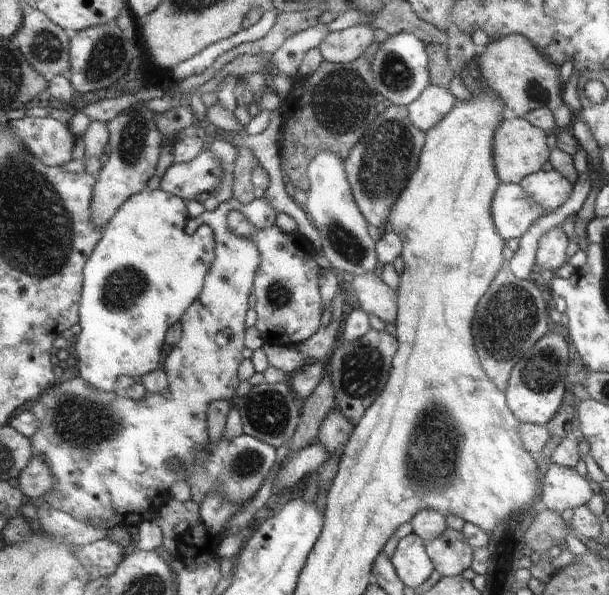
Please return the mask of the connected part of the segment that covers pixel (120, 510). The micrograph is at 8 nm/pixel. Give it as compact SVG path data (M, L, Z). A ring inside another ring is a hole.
M262 195L256 196L250 203L242 204L230 198L228 201L222 202L213 211L205 210L202 215L188 220L188 225L186 230L188 233L194 233L198 227L202 224L209 225L212 228L213 236L215 237L215 256L216 256L216 269L212 269L212 277L208 277L208 289L204 289L204 297L200 297L200 301L196 301L196 305L192 305L192 309L188 310L188 317L184 317L184 321L181 321L181 338L176 342L176 345L170 349L167 349L166 358L164 360L164 365L161 367L166 371L168 385L165 389L165 393L160 393L157 395L150 395L148 391L140 400L134 400L128 398L122 392L107 392L103 389L98 389L96 386L89 384L82 375L77 378L72 378L68 381L57 383L47 389L46 393L29 409L35 413L35 416L41 421L40 429L38 433L35 433L33 437L33 444L35 445L36 452L40 453L50 468L52 468L53 474L56 475L56 485L54 491L51 491L46 499L56 508L70 515L76 516L80 521L93 522L97 525L92 525L100 528L106 528L112 530L118 526L126 526L131 529L138 527L144 520L152 520L156 517L159 508L167 503L172 496L170 495L170 487L178 481L186 481L189 479L188 476L191 475L190 472L179 471L172 472L166 467L166 463L170 459L175 459L183 468L191 469L191 466L195 463L195 458L197 457L197 452L203 449L203 446L208 442L208 428L207 428L207 411L210 402L224 400L233 402L236 401L237 397L240 397L240 385L244 385L244 381L240 379L239 369L241 362L244 361L244 349L246 347L245 340L245 329L246 325L244 321L248 321L248 309L252 309L252 293L255 292L255 275L259 269L260 264L260 254L258 254L258 248L254 241L246 237L237 237L232 235L228 231L226 225L226 217L230 211L240 211L242 215L255 225L256 227L270 227L275 224L276 212L266 203L266 200Z

